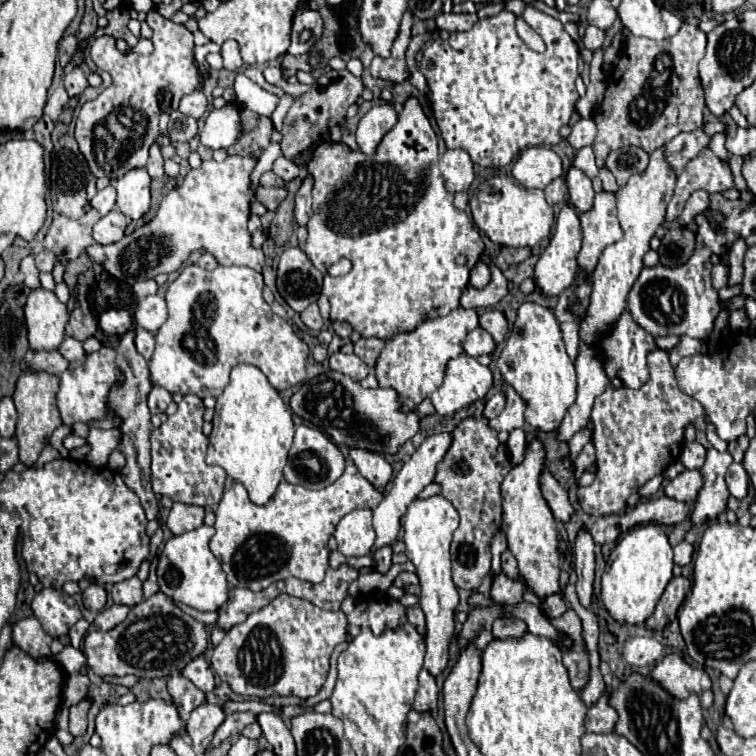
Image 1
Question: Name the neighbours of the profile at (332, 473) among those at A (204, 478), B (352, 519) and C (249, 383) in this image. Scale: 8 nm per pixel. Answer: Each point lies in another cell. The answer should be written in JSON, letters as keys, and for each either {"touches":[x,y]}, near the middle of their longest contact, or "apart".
{"A":"apart","B":"apart","C":{"touches":[288,451]}}

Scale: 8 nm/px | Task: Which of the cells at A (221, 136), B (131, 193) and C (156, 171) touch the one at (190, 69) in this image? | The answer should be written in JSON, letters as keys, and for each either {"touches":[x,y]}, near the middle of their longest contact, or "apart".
{"A":"apart","B":{"touches":[128,171]},"C":{"touches":[148,154]}}

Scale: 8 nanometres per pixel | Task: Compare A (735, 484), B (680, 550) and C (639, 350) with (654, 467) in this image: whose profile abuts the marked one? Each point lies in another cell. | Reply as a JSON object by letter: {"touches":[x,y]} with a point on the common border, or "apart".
{"A":"apart","B":"apart","C":{"touches":[647,375]}}

